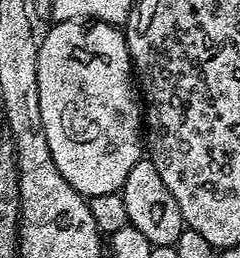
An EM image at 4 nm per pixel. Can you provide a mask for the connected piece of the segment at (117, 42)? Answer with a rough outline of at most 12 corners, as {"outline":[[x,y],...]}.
{"outline":[[59,20],[37,51],[53,163],[84,197],[144,153],[125,34]]}

